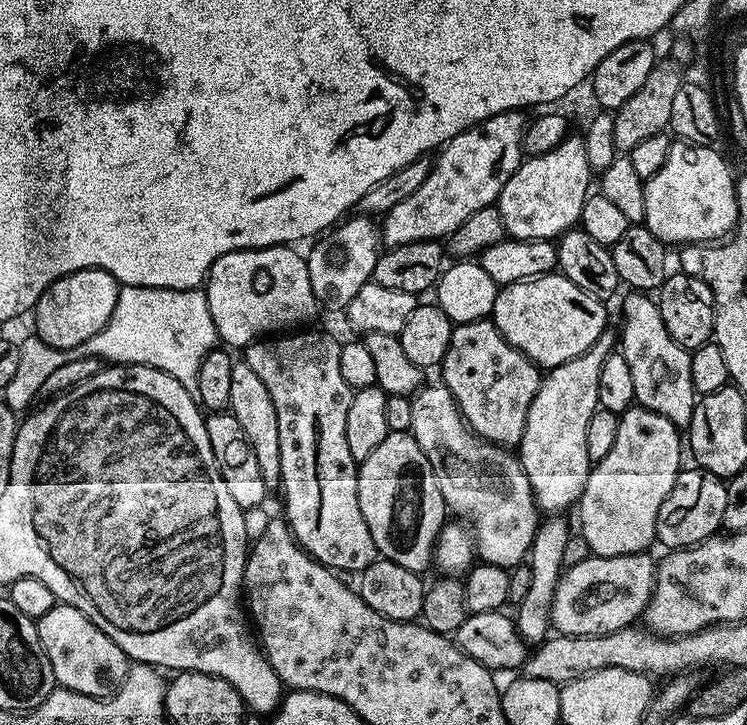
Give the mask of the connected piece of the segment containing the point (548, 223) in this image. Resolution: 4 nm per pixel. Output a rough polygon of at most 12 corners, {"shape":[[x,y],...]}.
{"shape":[[583,135],[527,157],[498,207],[514,240],[577,227],[594,180]]}

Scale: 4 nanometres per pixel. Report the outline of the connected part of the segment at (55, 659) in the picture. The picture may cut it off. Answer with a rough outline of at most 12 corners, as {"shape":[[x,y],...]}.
{"shape":[[57,602],[36,629],[59,687],[107,698],[128,655]]}

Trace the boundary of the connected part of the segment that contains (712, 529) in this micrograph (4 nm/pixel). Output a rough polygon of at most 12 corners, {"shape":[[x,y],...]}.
{"shape":[[685,467],[662,502],[656,540],[693,548],[717,535],[728,485]]}

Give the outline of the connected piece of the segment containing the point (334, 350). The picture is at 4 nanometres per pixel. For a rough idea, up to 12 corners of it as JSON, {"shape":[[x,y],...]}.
{"shape":[[341,341],[243,349],[270,390],[296,543],[337,573],[378,553],[346,443]]}

